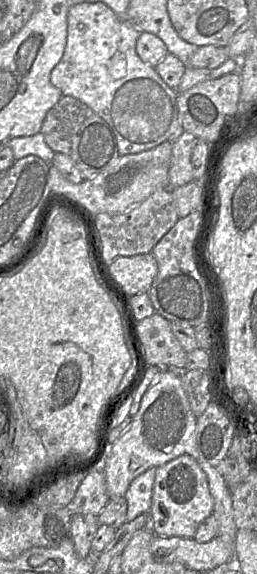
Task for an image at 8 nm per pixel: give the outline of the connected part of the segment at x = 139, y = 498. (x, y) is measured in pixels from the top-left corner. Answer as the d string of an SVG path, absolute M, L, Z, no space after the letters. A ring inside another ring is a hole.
M156 468L147 469L130 483L124 495L127 501L126 522L134 520L140 514L149 513Z

